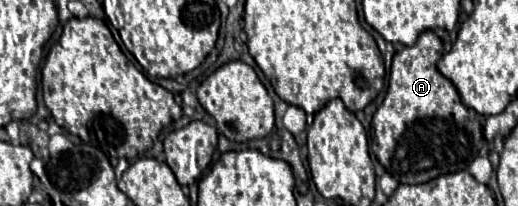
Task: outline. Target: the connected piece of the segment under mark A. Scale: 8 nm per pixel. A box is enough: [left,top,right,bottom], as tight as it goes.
[372,30,482,184]

